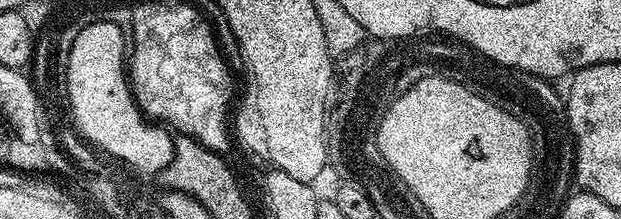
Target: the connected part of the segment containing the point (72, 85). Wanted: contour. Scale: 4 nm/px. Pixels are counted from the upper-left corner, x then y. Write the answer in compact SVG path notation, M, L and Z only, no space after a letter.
M91 21L74 38L68 63L66 103L72 106L79 134L105 155L152 173L163 172L170 165L173 136L163 126L145 118L136 106L126 74L126 38L118 25Z

